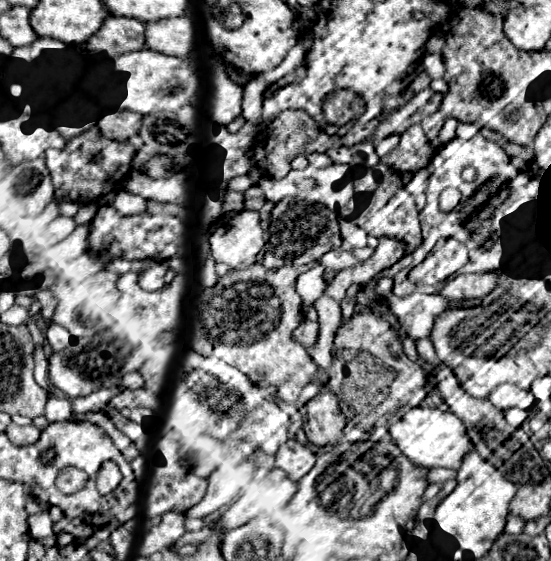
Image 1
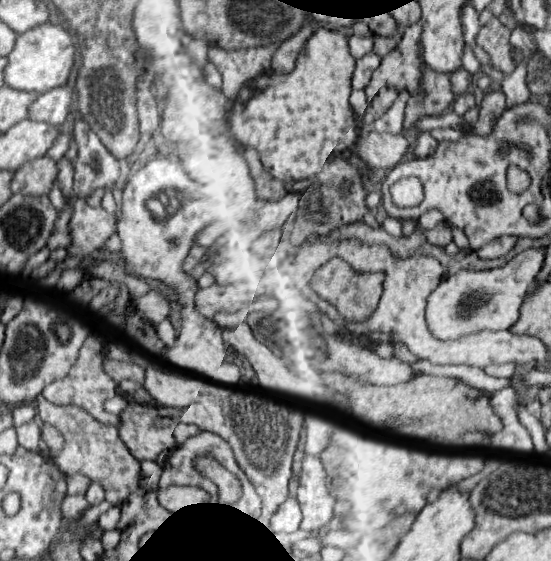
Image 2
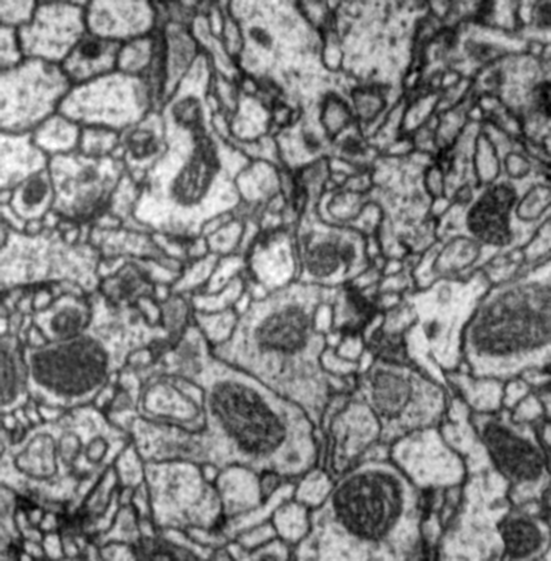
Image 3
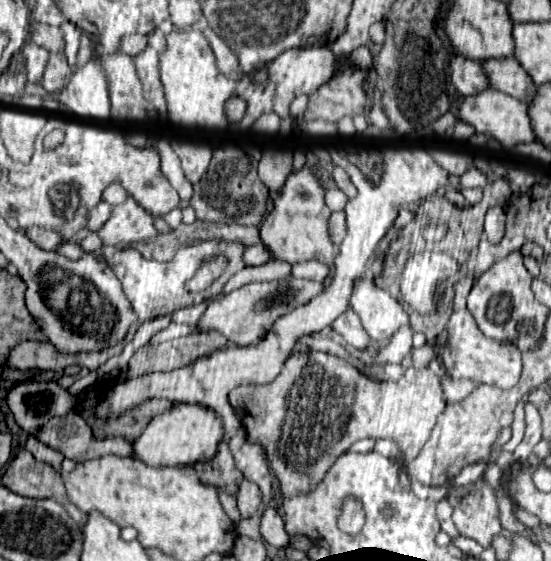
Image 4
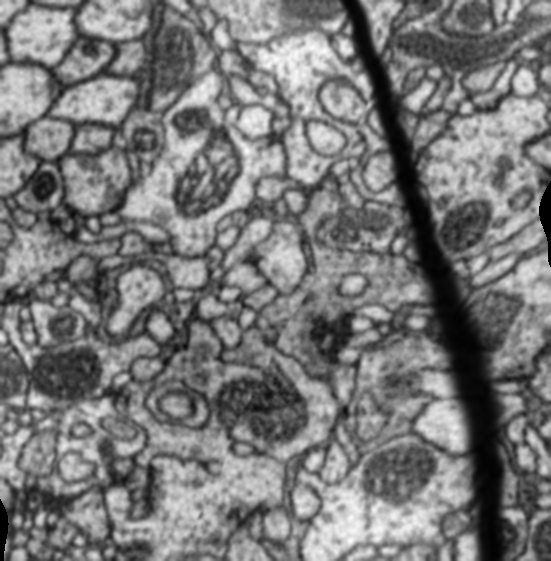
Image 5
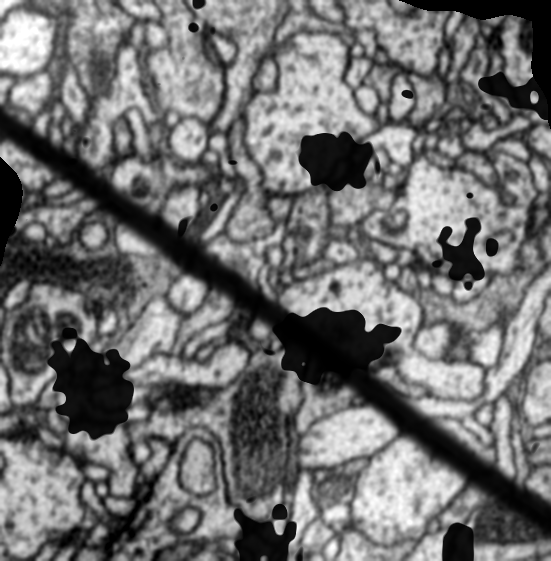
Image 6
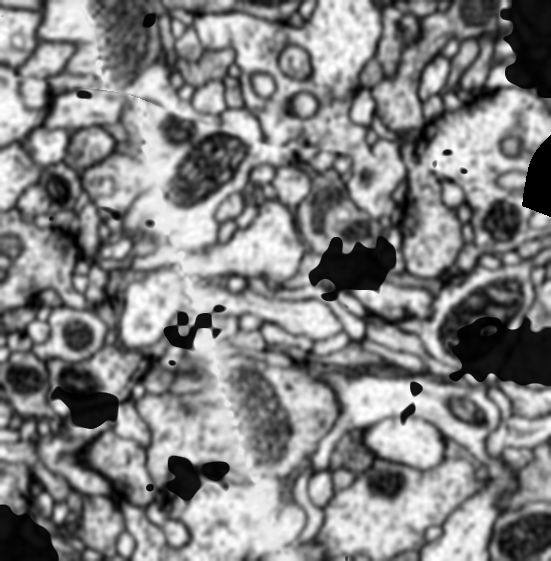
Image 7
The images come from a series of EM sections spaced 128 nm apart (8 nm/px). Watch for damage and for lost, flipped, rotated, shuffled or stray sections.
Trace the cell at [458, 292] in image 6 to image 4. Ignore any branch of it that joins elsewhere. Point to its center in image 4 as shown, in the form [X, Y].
[47, 241]

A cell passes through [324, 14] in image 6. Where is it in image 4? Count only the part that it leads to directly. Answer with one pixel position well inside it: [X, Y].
[184, 12]

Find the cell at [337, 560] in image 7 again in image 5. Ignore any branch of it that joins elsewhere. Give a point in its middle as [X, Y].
[364, 553]

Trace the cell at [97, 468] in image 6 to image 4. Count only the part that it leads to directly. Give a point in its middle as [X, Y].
[493, 476]

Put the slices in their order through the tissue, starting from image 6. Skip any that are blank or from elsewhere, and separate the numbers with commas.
6, 2, 4, 7, 5, 3, 1

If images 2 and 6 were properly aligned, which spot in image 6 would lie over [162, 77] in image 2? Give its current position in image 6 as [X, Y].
[157, 52]

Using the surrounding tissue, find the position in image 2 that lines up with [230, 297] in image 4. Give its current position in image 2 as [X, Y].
[320, 321]

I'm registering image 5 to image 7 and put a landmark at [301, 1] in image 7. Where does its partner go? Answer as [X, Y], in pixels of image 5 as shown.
[339, 26]

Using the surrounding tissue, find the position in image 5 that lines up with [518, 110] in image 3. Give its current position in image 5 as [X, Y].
[500, 114]

